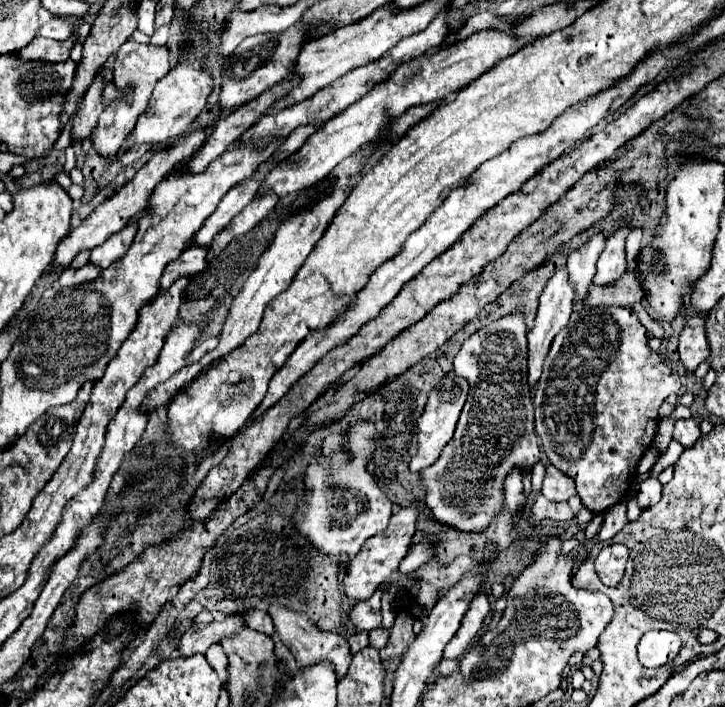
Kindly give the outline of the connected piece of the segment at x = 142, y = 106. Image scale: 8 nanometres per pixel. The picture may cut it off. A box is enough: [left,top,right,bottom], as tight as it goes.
[91,41,171,163]

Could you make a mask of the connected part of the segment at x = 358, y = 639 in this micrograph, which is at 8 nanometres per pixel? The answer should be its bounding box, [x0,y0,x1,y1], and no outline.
[349,633,369,655]

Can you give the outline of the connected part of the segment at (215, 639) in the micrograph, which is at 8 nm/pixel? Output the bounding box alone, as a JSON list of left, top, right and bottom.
[179,613,245,657]

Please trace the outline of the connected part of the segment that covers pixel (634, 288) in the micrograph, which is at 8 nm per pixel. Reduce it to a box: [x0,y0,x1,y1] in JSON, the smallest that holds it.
[585,271,647,309]

